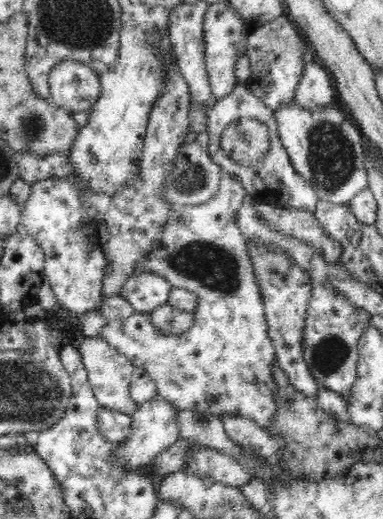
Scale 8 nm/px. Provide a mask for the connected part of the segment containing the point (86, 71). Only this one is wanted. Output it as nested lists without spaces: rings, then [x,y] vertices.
[[[72,58],[54,65],[48,81],[49,99],[71,113],[89,111],[101,94],[99,73]]]

